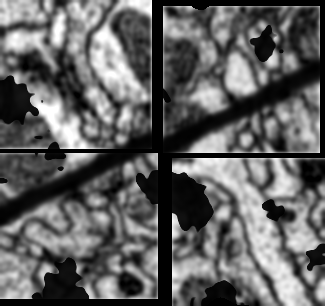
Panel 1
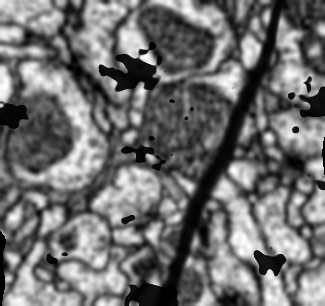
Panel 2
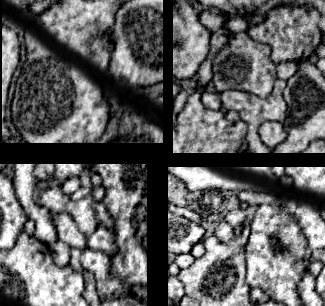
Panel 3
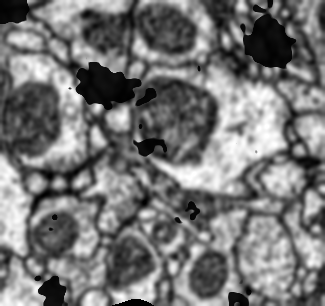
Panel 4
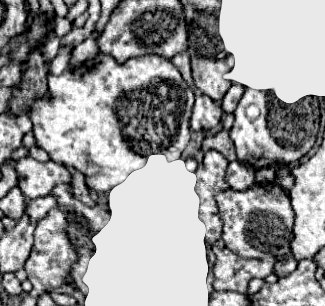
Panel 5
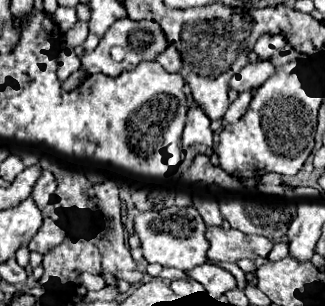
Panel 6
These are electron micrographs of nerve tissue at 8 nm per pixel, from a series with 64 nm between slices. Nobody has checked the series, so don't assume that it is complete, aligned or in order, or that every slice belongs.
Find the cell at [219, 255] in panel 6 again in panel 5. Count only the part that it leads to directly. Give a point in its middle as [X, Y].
[230, 273]

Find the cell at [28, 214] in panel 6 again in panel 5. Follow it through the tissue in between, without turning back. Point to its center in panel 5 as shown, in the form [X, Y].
[12, 250]

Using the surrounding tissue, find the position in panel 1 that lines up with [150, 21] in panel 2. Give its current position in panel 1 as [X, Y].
[128, 25]

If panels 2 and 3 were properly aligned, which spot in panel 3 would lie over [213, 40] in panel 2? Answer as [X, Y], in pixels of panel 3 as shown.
[2, 217]

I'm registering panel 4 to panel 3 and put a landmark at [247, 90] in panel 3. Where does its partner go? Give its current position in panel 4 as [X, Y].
[67, 255]

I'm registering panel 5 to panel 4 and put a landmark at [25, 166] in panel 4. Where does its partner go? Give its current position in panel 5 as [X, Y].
[299, 166]

